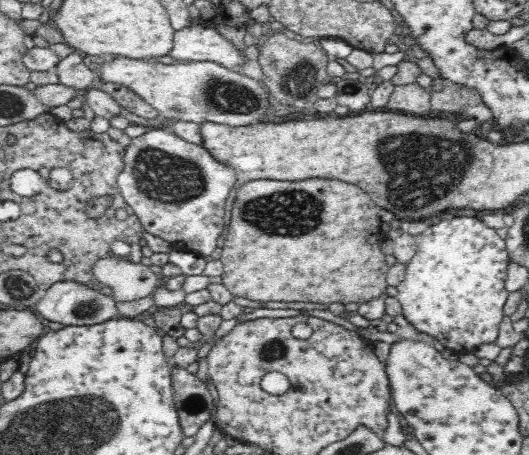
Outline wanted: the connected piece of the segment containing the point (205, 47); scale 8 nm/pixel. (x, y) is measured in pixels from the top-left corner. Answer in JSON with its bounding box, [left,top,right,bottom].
[169,23,245,70]

